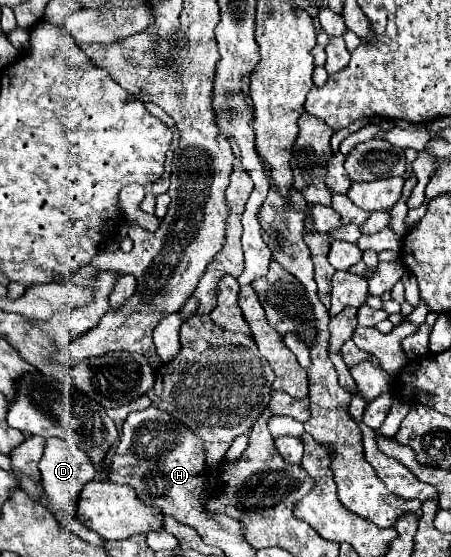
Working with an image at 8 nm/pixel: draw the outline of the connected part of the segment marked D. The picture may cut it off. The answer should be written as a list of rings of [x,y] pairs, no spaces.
[[[58,437],[46,439],[44,453],[40,459],[40,473],[42,473],[42,487],[48,497],[48,507],[52,509],[52,513],[64,513],[66,517],[76,517],[78,495],[80,495],[82,487],[96,477],[96,469],[92,467],[86,453],[82,453],[78,447],[66,443]]]

